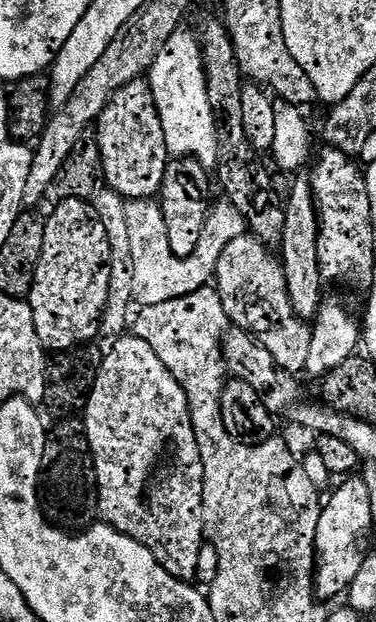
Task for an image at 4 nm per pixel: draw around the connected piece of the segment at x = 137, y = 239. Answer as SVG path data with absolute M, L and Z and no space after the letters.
M135 199L129 201L124 212L126 222L126 236L130 239L132 250L132 280L130 282L130 292L138 302L137 305L150 306L162 304L162 302L174 301L183 298L186 294L196 292L196 290L209 285L215 277L218 260L221 259L222 252L233 242L233 240L243 237L248 230L246 218L236 206L229 200L222 200L216 208L211 209L209 218L204 223L201 238L196 244L196 250L188 257L178 257L173 254L173 250L167 240L167 228L163 217L163 207L157 201L151 199Z

